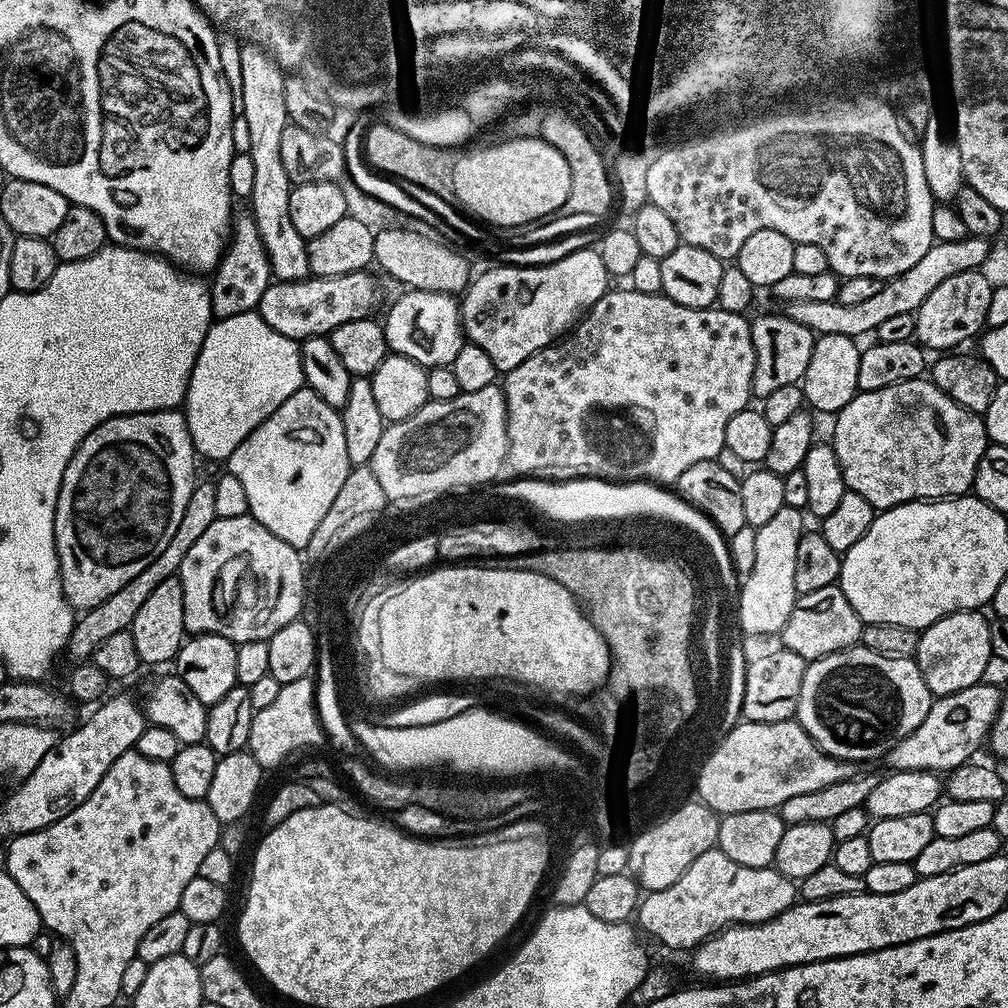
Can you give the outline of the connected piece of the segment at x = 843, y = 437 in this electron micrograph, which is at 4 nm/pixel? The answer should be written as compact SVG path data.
M928 378L898 382L894 386L886 386L882 390L857 391L855 398L841 412L835 413L834 420L836 420L836 425L832 428L830 443L833 450L838 454L838 462L842 466L847 491L862 494L862 498L866 498L866 502L870 502L872 507L877 510L893 508L899 504L908 504L914 500L929 501L953 498L967 493L976 477L978 462L990 443L983 419L977 413L958 406L958 402L954 402L949 396L942 394L942 390L938 390L938 386Z

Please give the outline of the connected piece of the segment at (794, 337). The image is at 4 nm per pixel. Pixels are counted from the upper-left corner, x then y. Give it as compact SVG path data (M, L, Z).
M786 314L780 316L760 316L751 321L752 341L754 342L754 378L752 379L753 397L763 398L774 394L781 386L800 384L806 374L806 366L810 366L810 354L814 350L816 336L802 322L794 322Z

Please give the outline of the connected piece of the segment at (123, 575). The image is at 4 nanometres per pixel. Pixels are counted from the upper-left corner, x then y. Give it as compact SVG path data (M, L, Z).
M180 410L111 416L81 442L74 458L70 458L70 466L66 466L66 474L62 474L54 514L54 542L62 590L70 607L87 610L106 602L110 594L122 590L130 578L142 574L142 570L166 550L197 483L196 460L198 453Z

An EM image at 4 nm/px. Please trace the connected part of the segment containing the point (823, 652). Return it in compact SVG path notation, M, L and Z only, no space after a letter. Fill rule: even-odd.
M831 584L822 586L822 590L814 590L814 594L806 594L797 599L783 630L782 644L803 660L811 662L859 645L861 627L861 618L854 606L850 606L846 594L842 594L839 586Z

